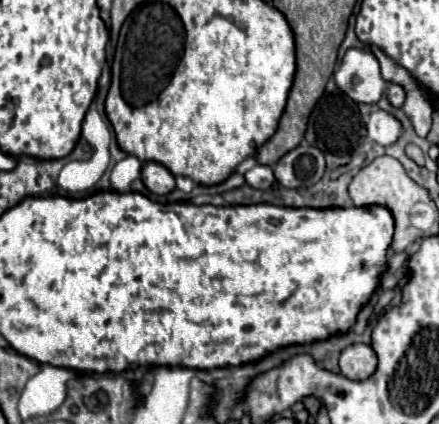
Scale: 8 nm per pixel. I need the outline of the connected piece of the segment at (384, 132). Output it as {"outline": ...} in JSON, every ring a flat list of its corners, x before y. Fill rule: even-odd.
{"outline":[[378,107,370,113,366,129,368,137,374,139,378,145,384,145,384,147,394,145,404,133,402,123,392,113,378,109]]}

